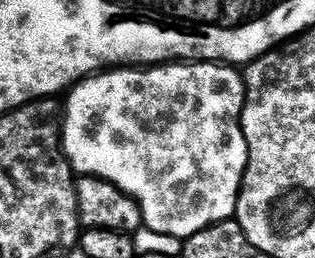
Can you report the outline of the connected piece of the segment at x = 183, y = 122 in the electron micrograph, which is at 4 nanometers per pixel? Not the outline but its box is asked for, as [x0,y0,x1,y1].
[61,61,249,242]

